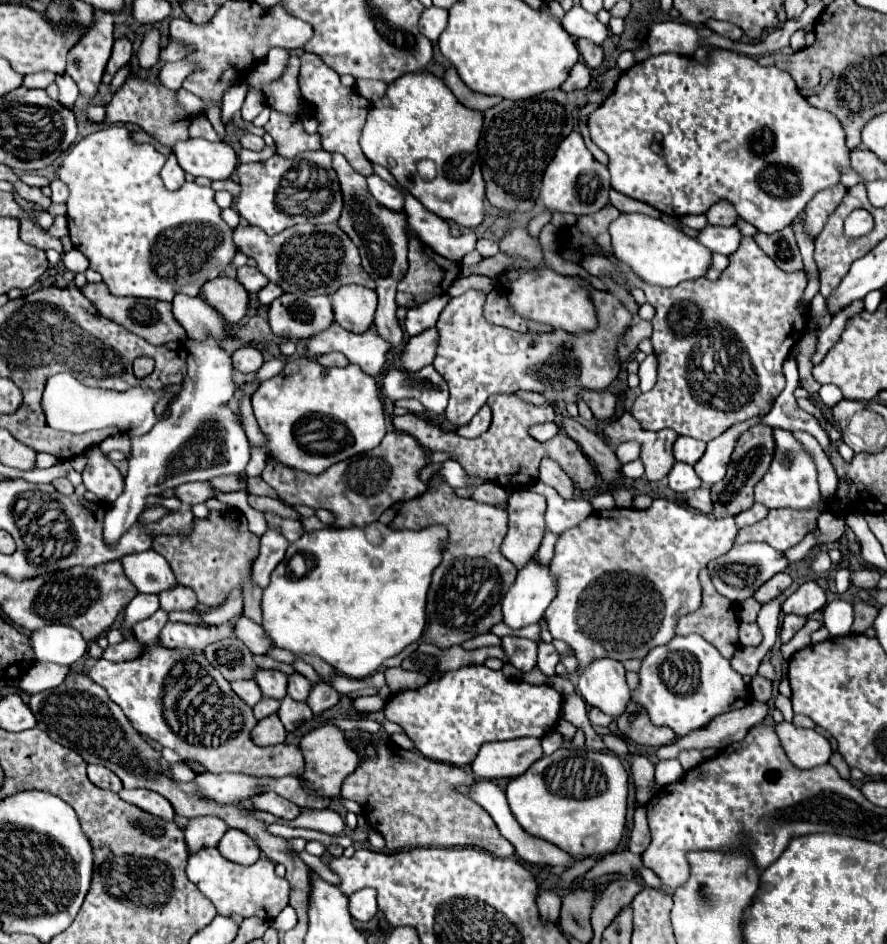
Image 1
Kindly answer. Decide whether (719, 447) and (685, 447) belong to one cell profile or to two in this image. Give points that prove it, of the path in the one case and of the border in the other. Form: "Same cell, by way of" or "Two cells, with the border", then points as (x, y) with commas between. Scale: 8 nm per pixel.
Two cells, with the border (693, 465), (696, 464), (696, 462), (699, 462), (700, 458), (702, 458), (702, 456), (704, 455), (704, 452), (707, 448), (707, 443)

